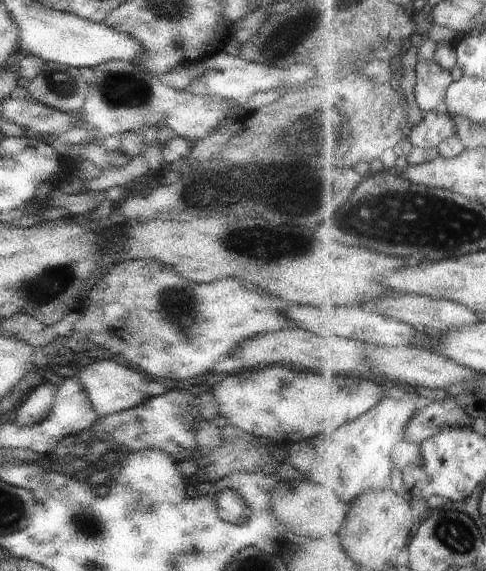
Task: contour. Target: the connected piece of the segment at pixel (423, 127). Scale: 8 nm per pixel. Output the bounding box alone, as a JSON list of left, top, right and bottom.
[409,110,457,148]

